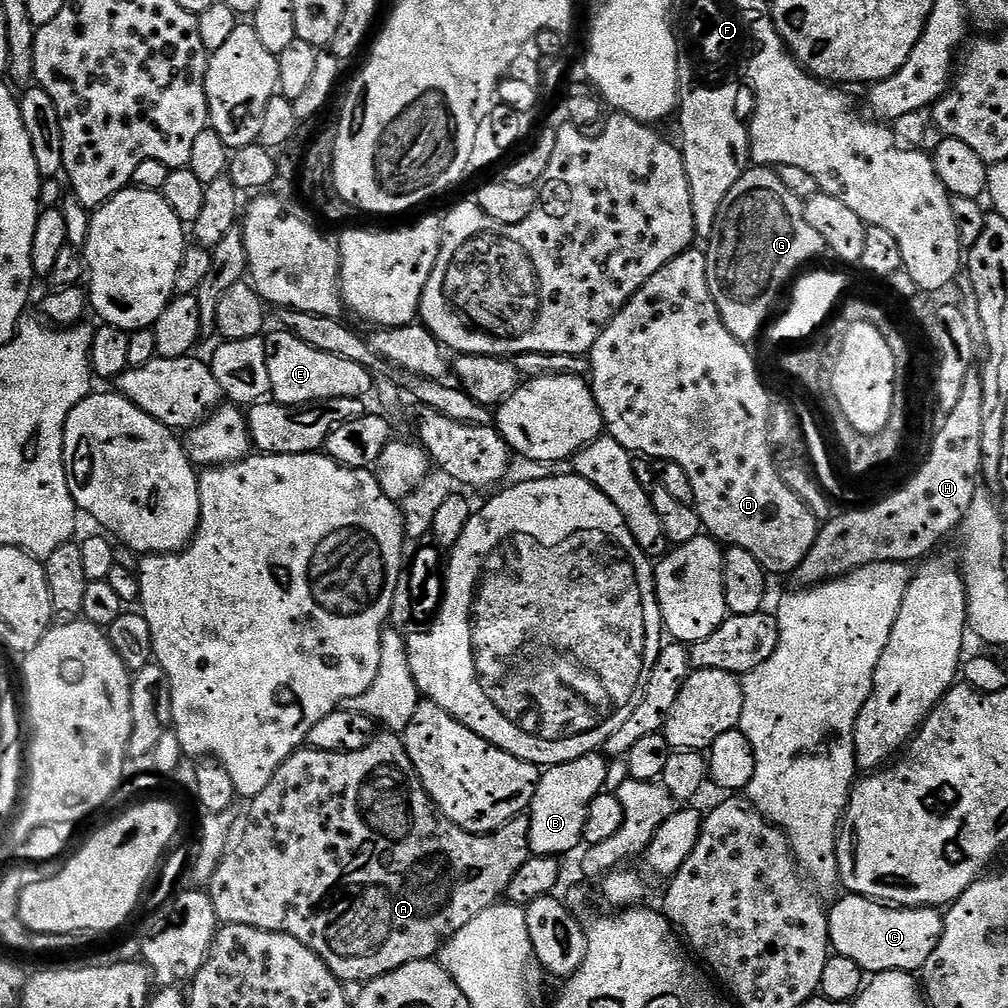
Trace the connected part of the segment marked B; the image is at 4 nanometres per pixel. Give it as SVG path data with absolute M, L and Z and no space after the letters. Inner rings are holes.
M595 751L570 762L545 767L541 771L540 781L534 790L532 807L526 813L530 822L532 856L564 858L567 852L581 847L590 802L594 802L594 798L599 792L605 791L607 785L604 784L608 780L607 762L609 763L599 751Z

